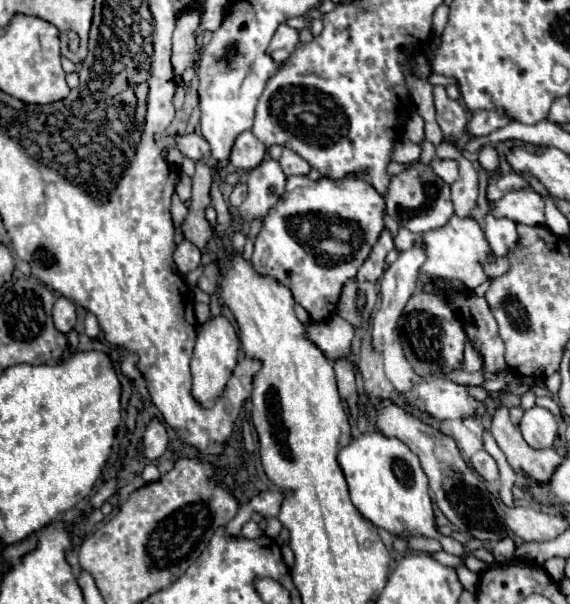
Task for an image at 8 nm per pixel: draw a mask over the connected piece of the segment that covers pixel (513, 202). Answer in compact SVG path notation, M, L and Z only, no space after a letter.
M530 187L508 191L500 201L490 203L490 211L492 215L496 215L496 219L506 217L512 219L514 223L522 223L530 227L546 225L544 197Z

